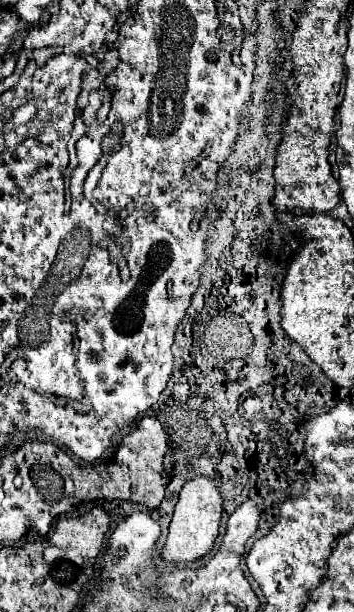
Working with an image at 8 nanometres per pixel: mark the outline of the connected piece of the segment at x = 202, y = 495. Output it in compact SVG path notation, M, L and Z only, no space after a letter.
M197 475L191 481L187 481L179 493L179 501L175 505L173 519L169 523L169 535L163 545L161 555L167 561L175 561L175 563L187 563L187 561L195 561L207 555L217 537L217 527L219 527L221 511L223 511L221 505L223 505L221 493L211 479Z

